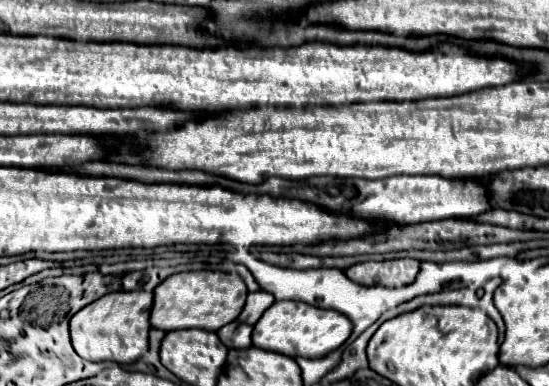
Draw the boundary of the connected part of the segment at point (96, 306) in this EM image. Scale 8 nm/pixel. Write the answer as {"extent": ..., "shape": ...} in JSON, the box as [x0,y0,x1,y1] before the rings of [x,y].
{"extent":[71,292,153,364],"shape":[[[111,292],[101,296],[99,300],[91,302],[89,306],[85,306],[83,310],[79,310],[73,318],[71,318],[71,342],[75,352],[89,360],[89,362],[117,362],[117,364],[129,364],[139,360],[145,352],[147,352],[147,336],[149,336],[149,312],[153,306],[153,294],[151,292]]]}

